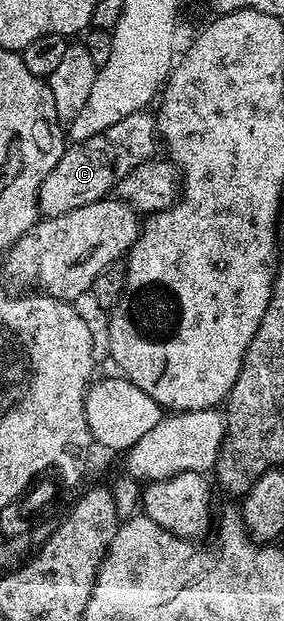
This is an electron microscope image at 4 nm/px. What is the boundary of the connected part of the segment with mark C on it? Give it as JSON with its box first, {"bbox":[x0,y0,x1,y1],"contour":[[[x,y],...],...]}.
{"bbox":[37,111,159,218],"contour":[[[149,111],[127,115],[123,119],[119,119],[119,123],[111,123],[111,127],[107,127],[103,133],[96,133],[91,139],[70,144],[59,159],[59,163],[55,163],[55,171],[51,171],[51,175],[47,175],[47,179],[43,179],[43,183],[39,187],[37,207],[40,216],[47,218],[67,215],[67,211],[87,207],[87,203],[106,200],[116,190],[117,184],[132,169],[139,167],[145,161],[154,160],[156,153],[153,152],[156,151],[157,145],[159,149],[157,123],[154,114]]]}

